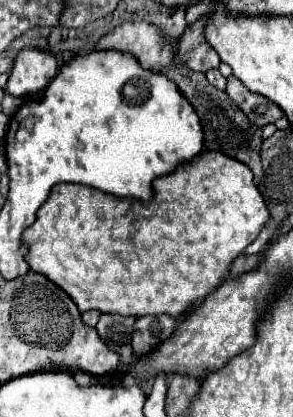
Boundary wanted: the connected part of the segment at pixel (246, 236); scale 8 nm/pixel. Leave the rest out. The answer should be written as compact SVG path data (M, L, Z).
M203 150L199 156L189 160L187 164L179 164L171 174L155 178L153 180L153 198L151 202L141 202L141 200L131 200L131 206L127 204L125 198L109 196L99 190L93 190L89 186L77 186L77 184L57 184L51 188L51 196L43 202L43 206L37 210L37 220L23 232L23 246L27 248L27 264L31 270L47 276L51 282L55 282L59 288L63 288L71 300L77 304L81 312L87 310L99 310L99 312L109 312L109 314L123 314L123 316L147 316L147 314L171 314L171 316L181 316L189 306L195 304L195 300L205 298L219 280L225 276L227 268L231 262L255 240L259 234L259 228L267 224L267 206L263 204L263 198L259 196L257 186L253 184L253 172L245 166L239 164L237 160L231 160L229 156L223 156L221 152L213 150Z

